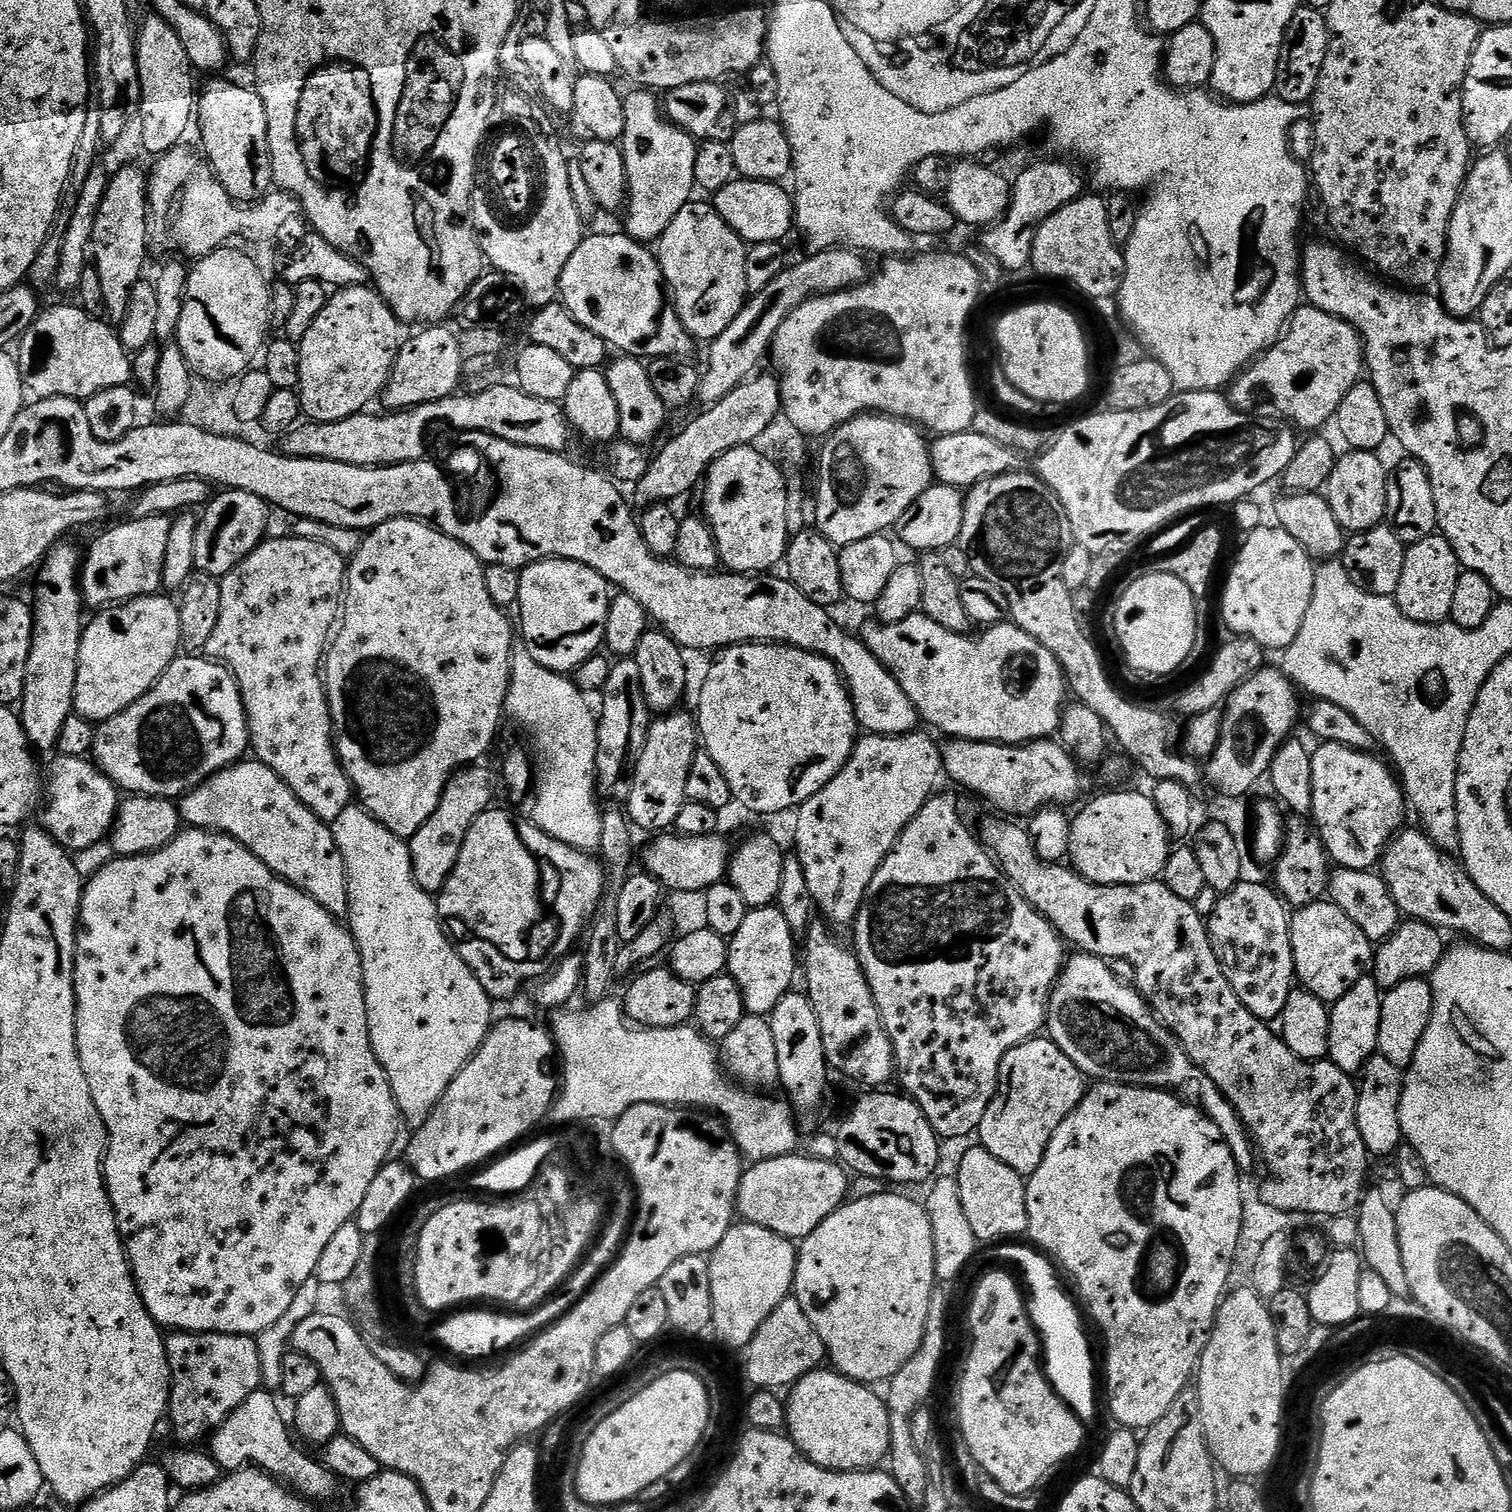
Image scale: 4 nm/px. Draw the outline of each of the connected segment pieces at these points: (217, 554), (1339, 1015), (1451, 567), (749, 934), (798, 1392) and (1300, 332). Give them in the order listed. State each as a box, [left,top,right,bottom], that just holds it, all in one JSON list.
[[194,490,270,578],[1327,974,1383,1073],[1395,534,1462,624],[727,906,798,1017],[786,1370,891,1472],[1230,306,1365,430]]

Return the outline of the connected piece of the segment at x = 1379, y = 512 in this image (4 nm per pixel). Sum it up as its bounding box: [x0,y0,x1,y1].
[1326,450,1390,534]

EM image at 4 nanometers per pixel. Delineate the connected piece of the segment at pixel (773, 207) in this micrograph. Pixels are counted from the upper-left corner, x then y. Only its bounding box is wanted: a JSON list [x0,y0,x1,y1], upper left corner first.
[712,178,795,243]

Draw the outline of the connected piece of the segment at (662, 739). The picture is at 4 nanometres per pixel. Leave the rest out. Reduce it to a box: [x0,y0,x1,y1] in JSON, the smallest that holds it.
[626,710,698,834]

